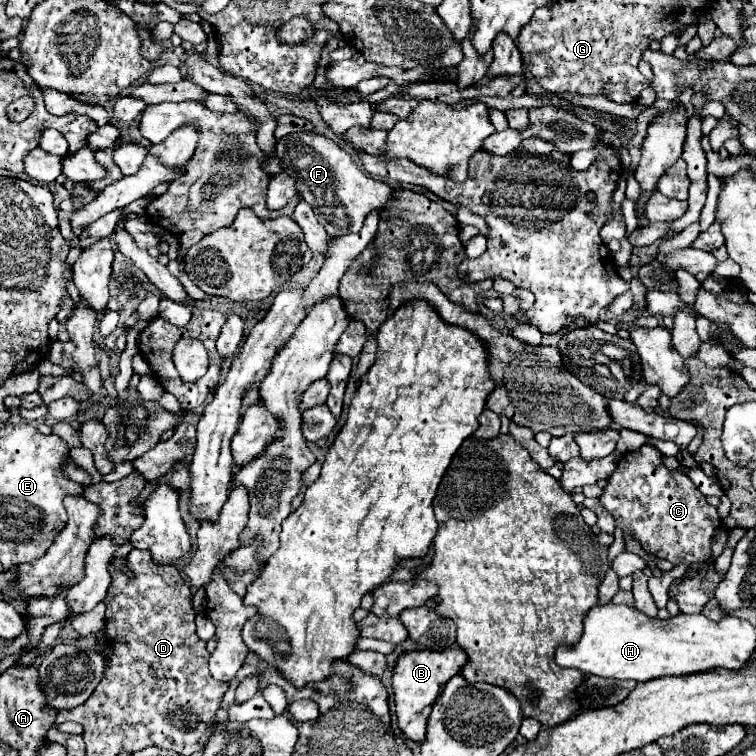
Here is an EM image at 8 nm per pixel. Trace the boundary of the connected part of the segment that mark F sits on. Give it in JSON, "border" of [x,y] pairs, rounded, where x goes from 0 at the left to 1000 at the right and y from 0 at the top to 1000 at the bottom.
{"border":[[[401,172],[369,183],[364,206],[372,214],[372,228],[382,230],[390,238],[390,246],[398,254],[401,265],[414,272],[422,296],[427,296],[435,312],[454,312],[478,304],[483,286],[491,278],[504,280],[517,262],[515,243],[475,225],[475,220],[451,193],[422,175]]]}

